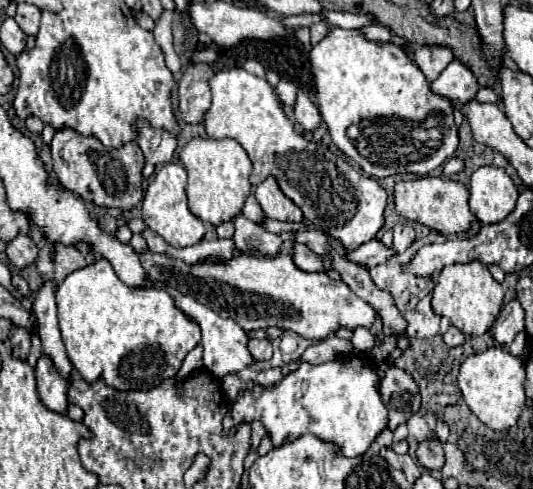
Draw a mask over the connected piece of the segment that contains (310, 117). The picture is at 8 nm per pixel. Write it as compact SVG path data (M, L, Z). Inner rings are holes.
M302 91L298 93L298 101L294 105L294 115L296 115L296 121L306 129L306 131L314 131L316 127L320 127L322 123L322 117L320 117L320 111L318 107L310 101L308 95L304 95Z

